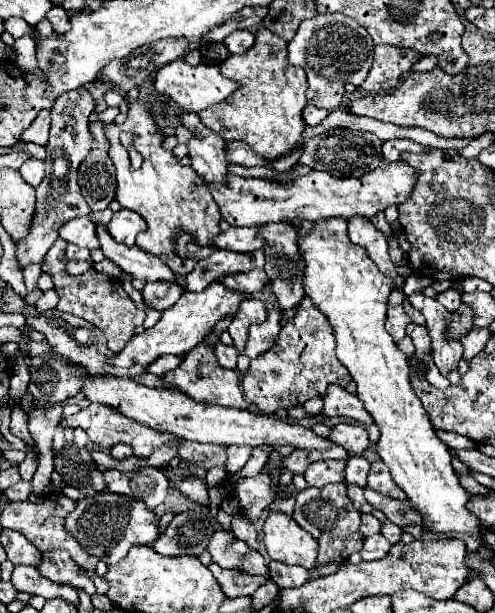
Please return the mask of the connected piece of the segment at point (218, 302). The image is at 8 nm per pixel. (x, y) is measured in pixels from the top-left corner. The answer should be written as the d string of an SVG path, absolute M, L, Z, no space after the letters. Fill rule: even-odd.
M212 282L206 290L198 294L186 290L172 308L162 312L162 318L156 326L138 334L138 358L134 358L134 364L148 368L156 358L164 354L188 354L196 344L206 338L206 334L216 326L220 318L236 314L244 298L244 294L234 294L232 290L226 290L222 282Z

